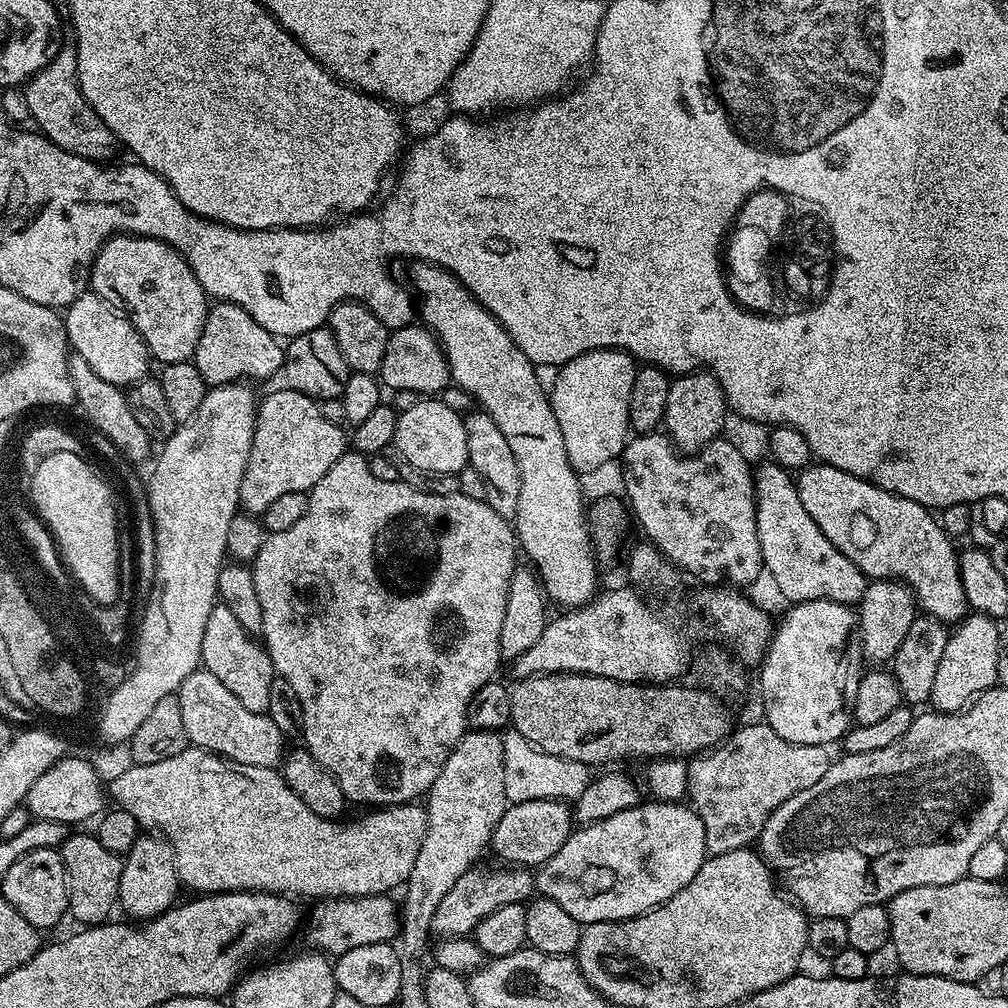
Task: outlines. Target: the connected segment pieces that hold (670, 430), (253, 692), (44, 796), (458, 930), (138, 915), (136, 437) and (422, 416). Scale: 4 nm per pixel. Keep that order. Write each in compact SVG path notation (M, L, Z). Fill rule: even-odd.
M697 370L680 374L672 380L670 395L666 397L666 414L662 428L681 453L695 454L723 433L720 431L724 428L724 412L728 411L728 400L713 372Z
M217 603L210 610L210 618L206 618L206 634L202 634L202 654L200 662L203 671L214 674L242 706L251 712L267 713L270 706L270 682L276 674L276 668L272 665L272 659L268 657L268 650L257 637L251 636L246 630L242 630L238 618L226 610L226 606Z
M68 754L30 786L26 807L37 820L80 826L83 820L99 817L105 811L104 800L106 804L106 784L95 772L91 759Z
M519 866L496 867L500 868L472 867L451 887L434 913L432 931L437 937L471 937L482 921L494 914L494 910L511 904L524 904L533 895L534 876L529 869Z
M144 834L123 857L124 869L120 879L119 907L136 922L147 922L168 911L177 903L176 888L181 887L176 874L176 856L167 840L156 834Z
M72 352L68 358L68 369L72 385L76 391L75 403L80 404L84 416L125 456L128 460L144 460L153 455L152 437L142 430L142 425L136 421L134 414L130 414L130 406L126 406L126 392L121 385L106 382L106 378L98 378L94 369L82 359L82 354Z
M420 398L416 406L397 415L392 447L400 451L410 466L418 466L418 470L455 476L468 467L464 416L440 398Z

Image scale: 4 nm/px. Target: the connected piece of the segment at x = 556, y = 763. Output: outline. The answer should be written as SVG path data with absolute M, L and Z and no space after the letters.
M508 730L503 733L502 755L503 765L503 781L505 783L506 798L513 804L518 802L530 802L531 800L563 800L565 802L574 802L582 794L582 790L586 790L590 779L589 765L582 762L570 762L566 758L558 758L554 754L546 754L541 748L535 748L526 738L522 738L522 734L518 734L514 730Z

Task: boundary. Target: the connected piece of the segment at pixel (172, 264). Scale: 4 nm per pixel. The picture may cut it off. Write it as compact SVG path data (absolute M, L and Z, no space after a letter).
M111 236L100 248L96 260L92 264L91 291L101 296L110 306L114 306L138 330L140 337L146 342L151 359L160 360L161 365L174 362L186 362L196 355L198 338L202 338L202 330L206 326L210 297L202 290L198 278L194 278L194 270L176 249L149 236Z

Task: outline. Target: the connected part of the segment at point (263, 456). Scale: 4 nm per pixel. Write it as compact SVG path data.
M280 386L265 400L263 397L256 409L254 442L242 474L240 503L243 511L262 514L266 506L282 494L311 490L349 447L350 440L344 430L323 416L317 401L306 394L298 394L290 387Z

